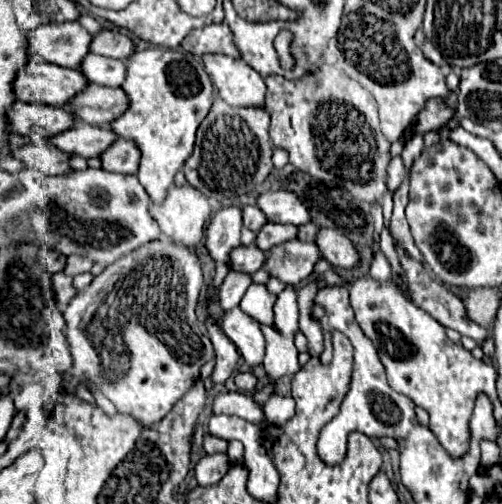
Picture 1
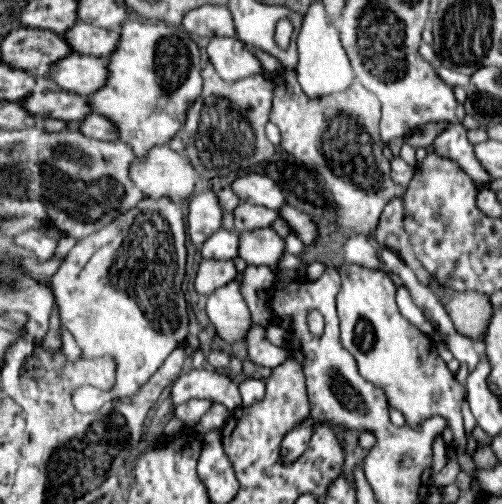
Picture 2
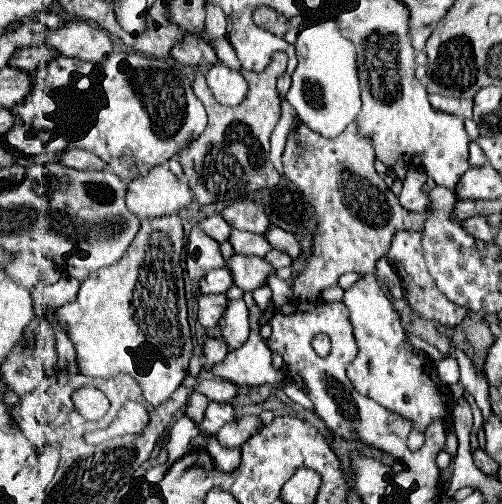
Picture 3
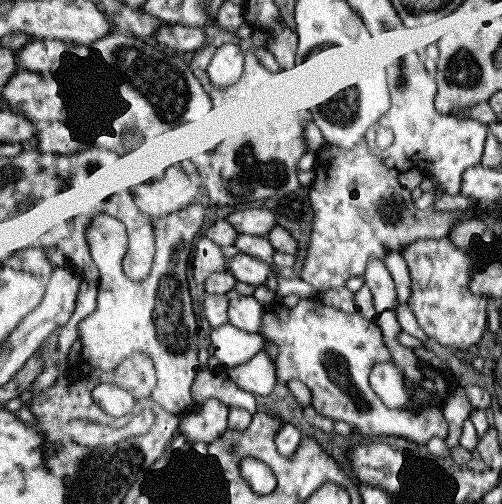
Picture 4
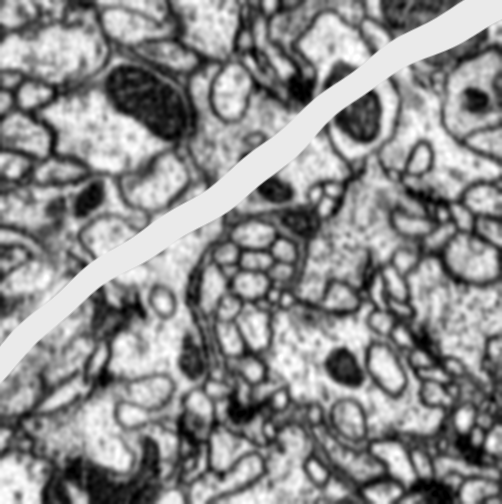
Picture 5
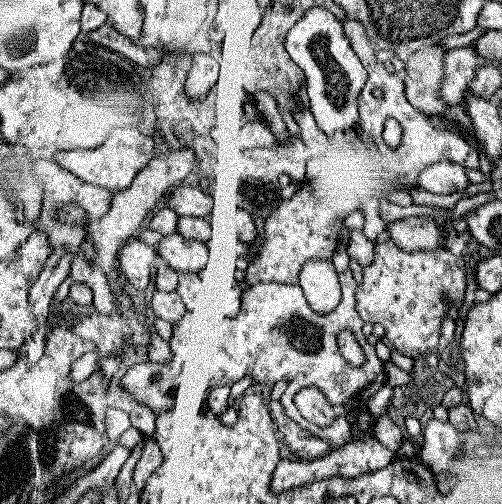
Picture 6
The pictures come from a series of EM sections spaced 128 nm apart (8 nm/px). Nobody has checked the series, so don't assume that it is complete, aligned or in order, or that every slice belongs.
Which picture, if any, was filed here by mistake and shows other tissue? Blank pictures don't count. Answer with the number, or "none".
none

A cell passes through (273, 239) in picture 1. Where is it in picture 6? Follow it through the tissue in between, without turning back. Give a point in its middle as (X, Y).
(197, 229)

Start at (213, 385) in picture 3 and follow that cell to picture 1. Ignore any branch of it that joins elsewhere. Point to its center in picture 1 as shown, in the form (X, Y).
(247, 381)

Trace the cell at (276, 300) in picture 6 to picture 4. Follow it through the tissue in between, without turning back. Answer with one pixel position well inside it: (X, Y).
(332, 352)

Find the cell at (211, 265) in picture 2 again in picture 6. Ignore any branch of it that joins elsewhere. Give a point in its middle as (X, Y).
(166, 304)

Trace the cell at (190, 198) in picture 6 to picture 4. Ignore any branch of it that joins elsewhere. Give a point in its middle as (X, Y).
(257, 223)

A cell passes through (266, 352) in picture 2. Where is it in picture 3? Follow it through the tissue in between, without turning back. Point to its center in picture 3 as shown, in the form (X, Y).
(290, 388)

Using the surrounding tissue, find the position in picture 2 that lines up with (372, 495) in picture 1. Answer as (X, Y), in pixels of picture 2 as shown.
(335, 489)

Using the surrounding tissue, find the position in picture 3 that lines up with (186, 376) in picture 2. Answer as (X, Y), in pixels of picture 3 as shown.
(197, 409)

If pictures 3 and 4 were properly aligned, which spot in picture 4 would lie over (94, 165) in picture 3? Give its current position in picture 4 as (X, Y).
(103, 149)

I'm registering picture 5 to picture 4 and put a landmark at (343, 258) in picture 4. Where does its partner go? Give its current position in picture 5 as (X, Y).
(360, 274)

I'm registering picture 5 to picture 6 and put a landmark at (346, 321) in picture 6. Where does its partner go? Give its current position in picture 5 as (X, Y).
(370, 338)

